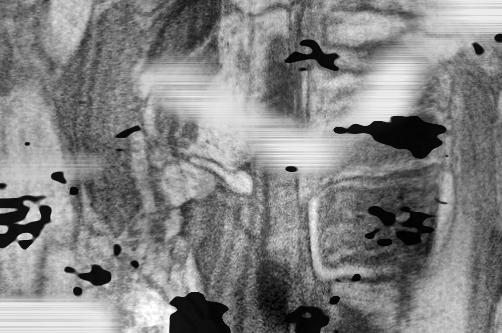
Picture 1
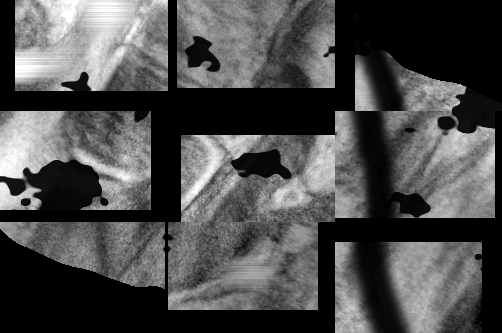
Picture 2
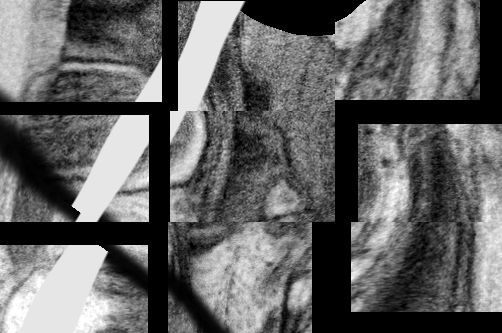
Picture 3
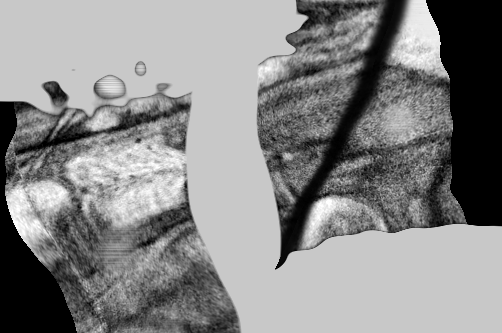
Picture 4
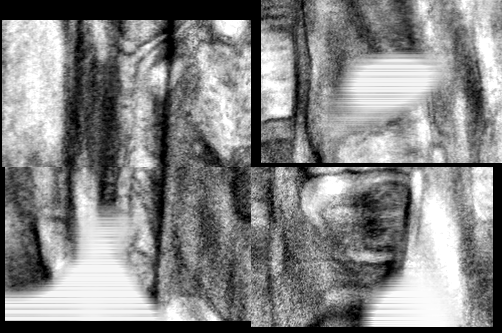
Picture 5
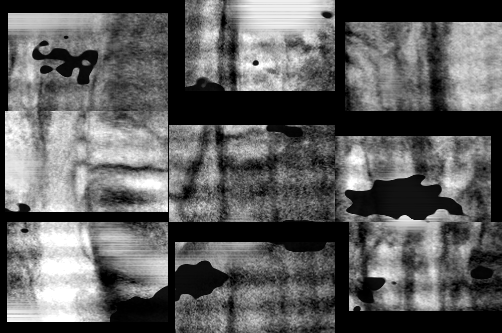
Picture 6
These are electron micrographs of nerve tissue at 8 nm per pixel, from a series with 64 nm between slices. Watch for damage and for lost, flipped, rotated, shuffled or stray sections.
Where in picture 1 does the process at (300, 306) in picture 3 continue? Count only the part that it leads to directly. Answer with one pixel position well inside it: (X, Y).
(143, 87)

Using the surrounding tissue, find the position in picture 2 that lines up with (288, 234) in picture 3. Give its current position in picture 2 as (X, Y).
(341, 159)

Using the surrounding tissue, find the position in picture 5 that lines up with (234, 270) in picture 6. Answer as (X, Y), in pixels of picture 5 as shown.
(264, 243)

